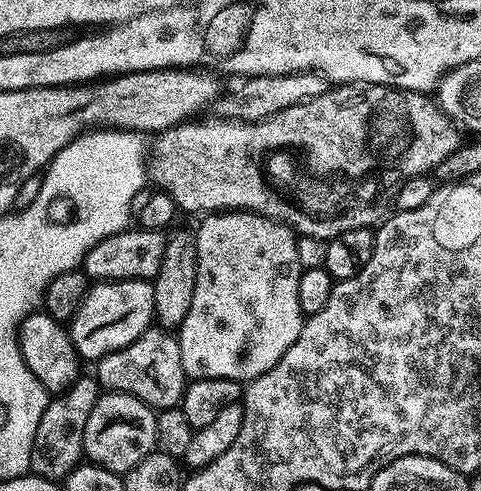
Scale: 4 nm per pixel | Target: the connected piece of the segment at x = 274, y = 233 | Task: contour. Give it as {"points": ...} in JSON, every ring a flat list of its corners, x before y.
{"points":[[228,210,225,212,210,212,196,229,196,292,192,292,192,308,188,316,184,316,182,325,176,331,180,344,180,361,184,363,184,372,187,379,196,378,227,378,243,384,249,384,253,378,259,378,268,368,272,368,296,344,302,331,304,315,300,308,300,276,302,265,296,256,298,238,285,222,278,222,274,218,266,218,262,214,253,214,251,210]]}

